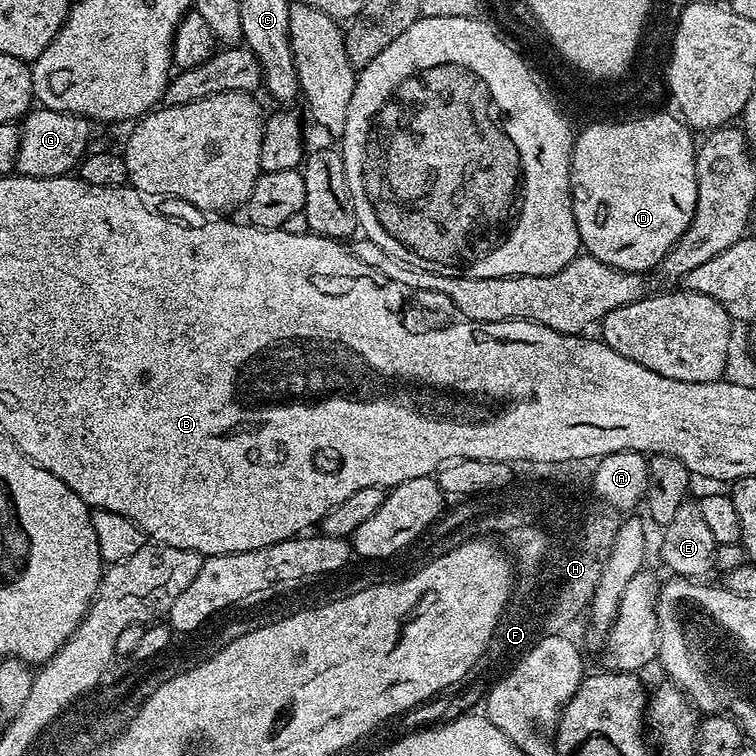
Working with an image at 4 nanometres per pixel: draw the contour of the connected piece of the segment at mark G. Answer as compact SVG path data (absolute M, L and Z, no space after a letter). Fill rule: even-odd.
M39 106L33 107L19 125L20 145L15 171L30 178L69 175L89 151L92 128L93 125L82 116Z

